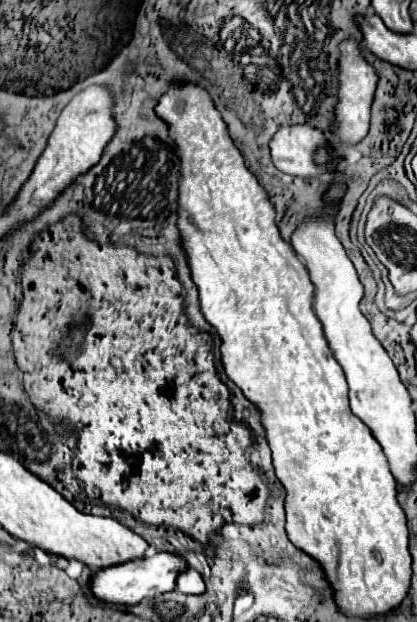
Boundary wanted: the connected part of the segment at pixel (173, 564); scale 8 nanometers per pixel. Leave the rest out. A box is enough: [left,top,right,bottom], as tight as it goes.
[91,553,187,605]

